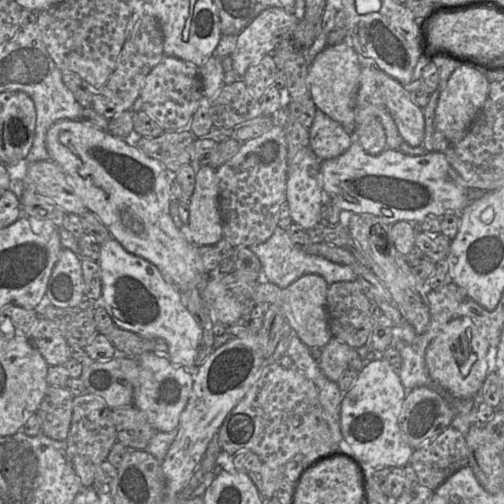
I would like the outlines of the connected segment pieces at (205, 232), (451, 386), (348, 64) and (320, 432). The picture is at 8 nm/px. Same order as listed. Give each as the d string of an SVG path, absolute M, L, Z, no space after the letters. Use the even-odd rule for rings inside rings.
M206 165L197 170L189 208L187 225L192 242L195 245L215 246L224 236L219 207L218 177L214 167Z
M469 317L450 320L431 341L425 364L433 381L459 398L473 398L489 373L487 353L490 345Z
M349 41L326 46L308 66L307 85L317 109L340 123L351 134L355 131L354 102L360 76L359 55Z
M265 363L259 379L227 415L218 435L221 451L230 456L243 451L254 452L271 468L283 467L290 461L319 462L339 449L324 418L315 384L302 371L296 368L284 369L277 363Z

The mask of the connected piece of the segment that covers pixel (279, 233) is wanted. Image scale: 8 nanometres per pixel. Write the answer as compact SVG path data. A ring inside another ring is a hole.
M276 228L273 235L264 243L250 247L258 257L262 267L262 279L279 288L286 288L302 276L314 274L321 276L330 286L338 282L354 281L356 275L349 266L333 263L323 257L312 255L304 248L296 246L285 230Z

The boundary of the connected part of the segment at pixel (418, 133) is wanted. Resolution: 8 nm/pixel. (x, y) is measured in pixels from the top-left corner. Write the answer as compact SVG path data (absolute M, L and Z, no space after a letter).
M379 70L379 86L387 110L393 117L405 142L412 147L422 145L425 134L423 108L411 100L404 85L381 70Z

